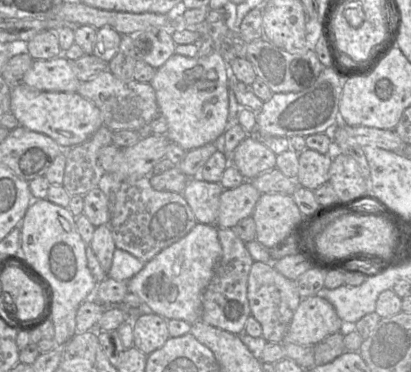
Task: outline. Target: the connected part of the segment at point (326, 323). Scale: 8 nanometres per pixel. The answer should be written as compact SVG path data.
M310 296L301 299L283 342L315 346L327 336L344 331L345 327L329 301Z

